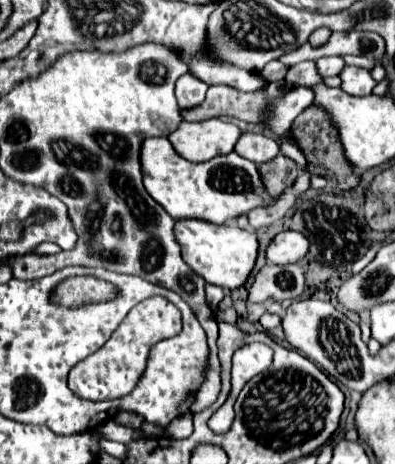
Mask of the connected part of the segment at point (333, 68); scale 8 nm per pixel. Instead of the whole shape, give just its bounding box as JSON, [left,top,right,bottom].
[315,57,345,77]

